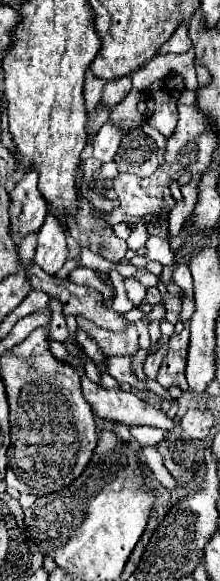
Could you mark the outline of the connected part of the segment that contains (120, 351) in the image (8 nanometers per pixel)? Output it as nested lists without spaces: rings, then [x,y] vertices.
[[[76,317],[78,327],[88,331],[90,337],[100,345],[104,355],[114,357],[114,355],[136,355],[138,351],[138,335],[136,327],[128,327],[124,333],[100,329],[86,317]]]

